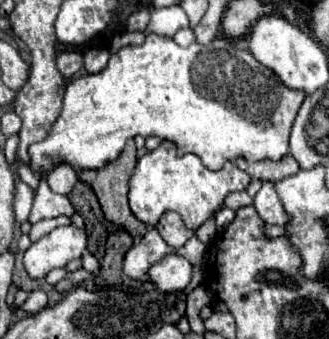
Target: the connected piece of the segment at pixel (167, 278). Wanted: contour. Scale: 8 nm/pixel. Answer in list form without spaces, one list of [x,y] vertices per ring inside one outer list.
[[[167,254],[149,268],[147,276],[163,292],[181,292],[191,282],[191,272],[193,266],[187,258],[179,254]]]

